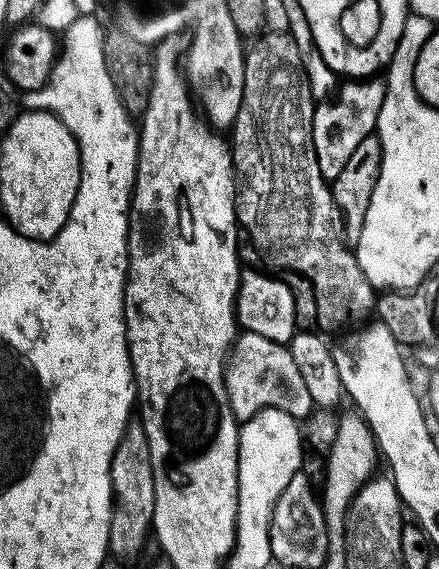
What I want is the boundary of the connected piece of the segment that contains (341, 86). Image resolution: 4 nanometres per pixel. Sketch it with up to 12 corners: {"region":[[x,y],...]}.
{"region":[[387,64],[340,71],[315,96],[310,139],[335,167],[373,128]]}

